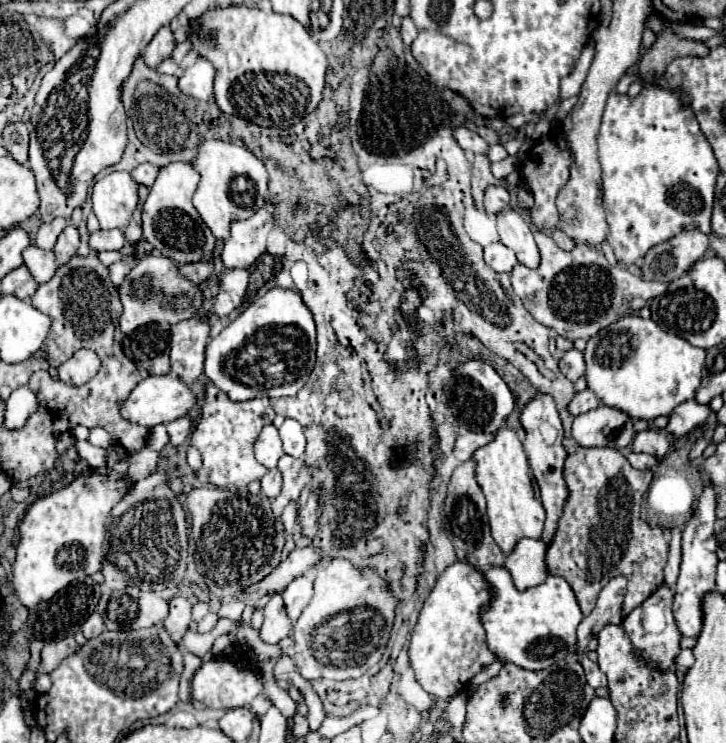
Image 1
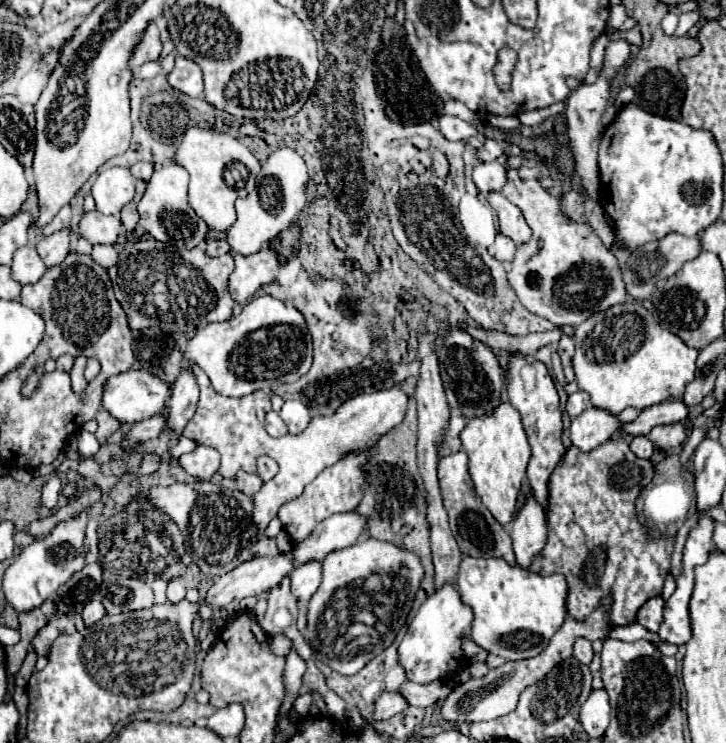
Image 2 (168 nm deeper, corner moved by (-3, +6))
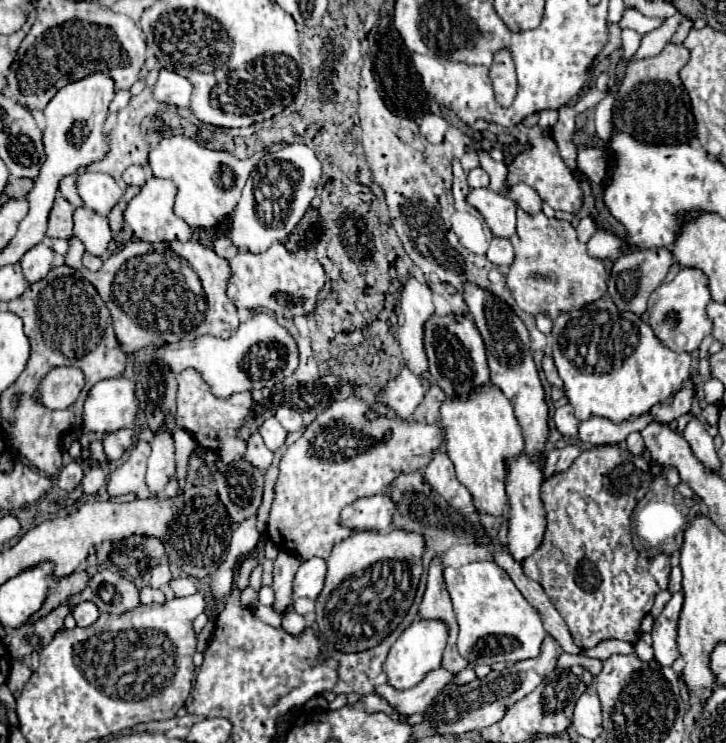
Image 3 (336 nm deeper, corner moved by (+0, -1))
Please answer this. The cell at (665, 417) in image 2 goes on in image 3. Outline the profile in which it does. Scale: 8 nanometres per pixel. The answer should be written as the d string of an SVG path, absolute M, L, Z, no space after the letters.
M642 414L634 422L624 420L620 424L614 424L608 418L590 418L586 422L580 422L578 440L582 440L586 446L620 444L628 438L628 434L642 432L650 422L654 422L652 414Z

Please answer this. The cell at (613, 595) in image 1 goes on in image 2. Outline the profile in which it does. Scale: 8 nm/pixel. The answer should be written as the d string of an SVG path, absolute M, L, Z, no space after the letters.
M603 599L601 607L597 611L593 611L593 615L585 621L575 621L575 619L567 617L565 623L561 625L561 629L549 639L549 645L545 647L545 651L541 651L539 655L529 657L529 659L521 659L521 661L507 661L505 665L491 669L481 679L471 677L469 681L457 685L449 693L449 697L443 701L441 717L449 723L475 723L475 721L491 721L491 719L497 719L501 715L511 713L517 707L519 695L523 693L525 687L541 681L557 663L561 663L573 655L573 639L577 639L577 635L585 635L585 639L589 639L589 641L605 639L605 635L611 629L607 623L607 607L609 605L611 605L611 601Z

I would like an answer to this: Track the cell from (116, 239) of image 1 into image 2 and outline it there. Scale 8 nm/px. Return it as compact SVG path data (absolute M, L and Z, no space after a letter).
M89 211L89 213L83 213L83 217L79 221L79 233L91 245L97 245L97 243L113 245L121 233L121 221L119 221L119 217L113 217L113 215Z

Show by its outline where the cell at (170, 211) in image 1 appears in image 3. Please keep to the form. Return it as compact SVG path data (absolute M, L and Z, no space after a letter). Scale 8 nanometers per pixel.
M150 178L138 196L134 196L124 212L124 220L126 224L132 228L134 236L138 240L146 240L146 242L186 242L192 238L192 228L174 214L174 198L178 194L178 188L174 186L174 182L164 180L164 178Z

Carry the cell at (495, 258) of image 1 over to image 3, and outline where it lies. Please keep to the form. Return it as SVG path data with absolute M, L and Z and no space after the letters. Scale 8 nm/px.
M492 238L490 242L490 248L486 252L486 258L500 266L500 264L506 264L510 266L514 262L514 250L512 250L512 244L506 240L506 238Z

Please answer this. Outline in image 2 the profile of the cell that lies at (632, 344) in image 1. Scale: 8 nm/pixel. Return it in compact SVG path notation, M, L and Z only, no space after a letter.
M623 303L613 305L607 311L593 313L587 321L575 327L575 355L573 355L573 371L581 391L587 391L591 397L591 405L611 415L619 415L627 407L645 409L667 401L669 397L681 397L685 391L685 383L693 381L695 375L695 359L697 349L687 347L677 335L665 331L659 323L653 321L651 313L639 303Z

